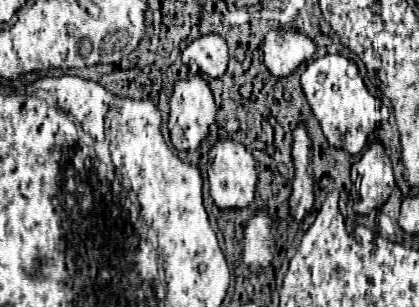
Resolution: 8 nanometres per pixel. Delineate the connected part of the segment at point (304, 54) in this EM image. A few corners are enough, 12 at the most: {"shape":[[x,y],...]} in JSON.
{"shape":[[269,31],[263,63],[289,77],[315,43],[299,31]]}

